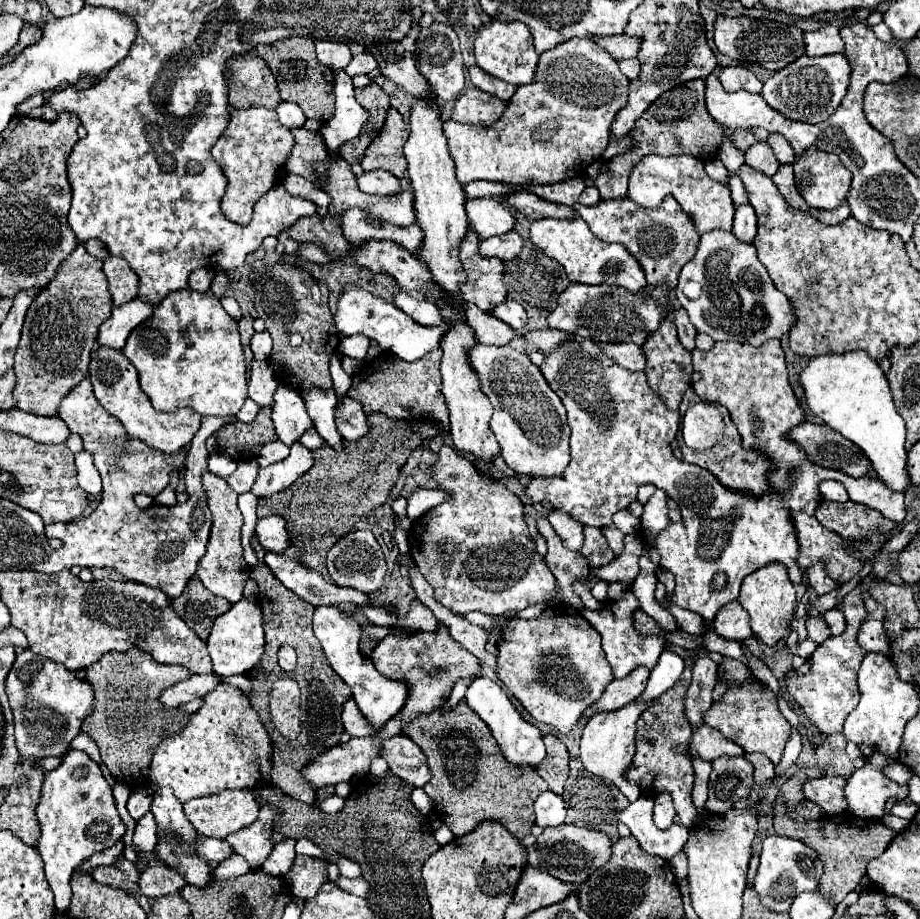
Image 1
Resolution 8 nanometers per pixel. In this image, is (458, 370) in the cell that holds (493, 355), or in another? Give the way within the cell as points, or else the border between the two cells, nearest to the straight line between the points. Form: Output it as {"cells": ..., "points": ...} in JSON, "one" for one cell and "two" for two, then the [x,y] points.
{"cells":"two","points":[[478,343],[475,343],[474,347],[468,348],[467,357],[471,369],[474,369],[475,373],[479,376],[482,392],[490,400]]}

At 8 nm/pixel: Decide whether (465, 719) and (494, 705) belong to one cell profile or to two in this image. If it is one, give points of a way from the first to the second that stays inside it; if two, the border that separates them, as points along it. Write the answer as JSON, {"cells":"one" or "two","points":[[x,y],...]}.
{"cells":"two","points":[[463,701],[490,727],[492,736],[498,742],[499,749],[502,749],[503,757],[506,757],[507,760]]}

